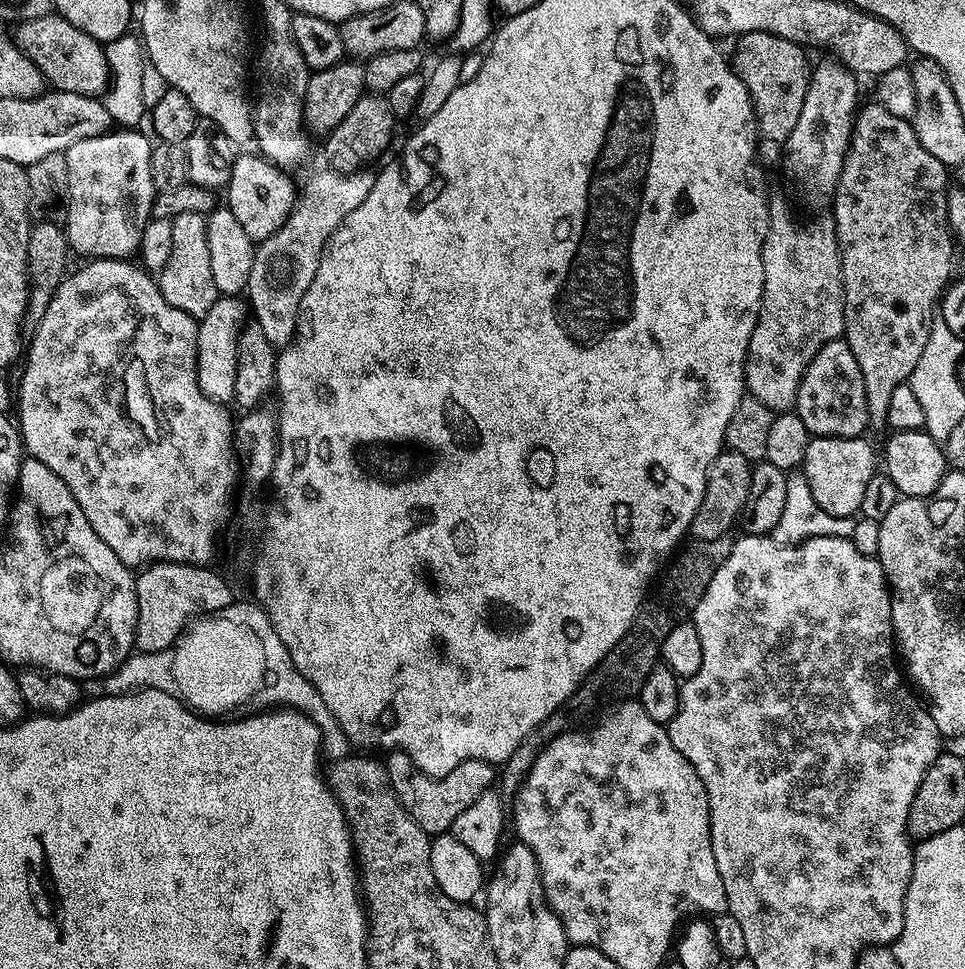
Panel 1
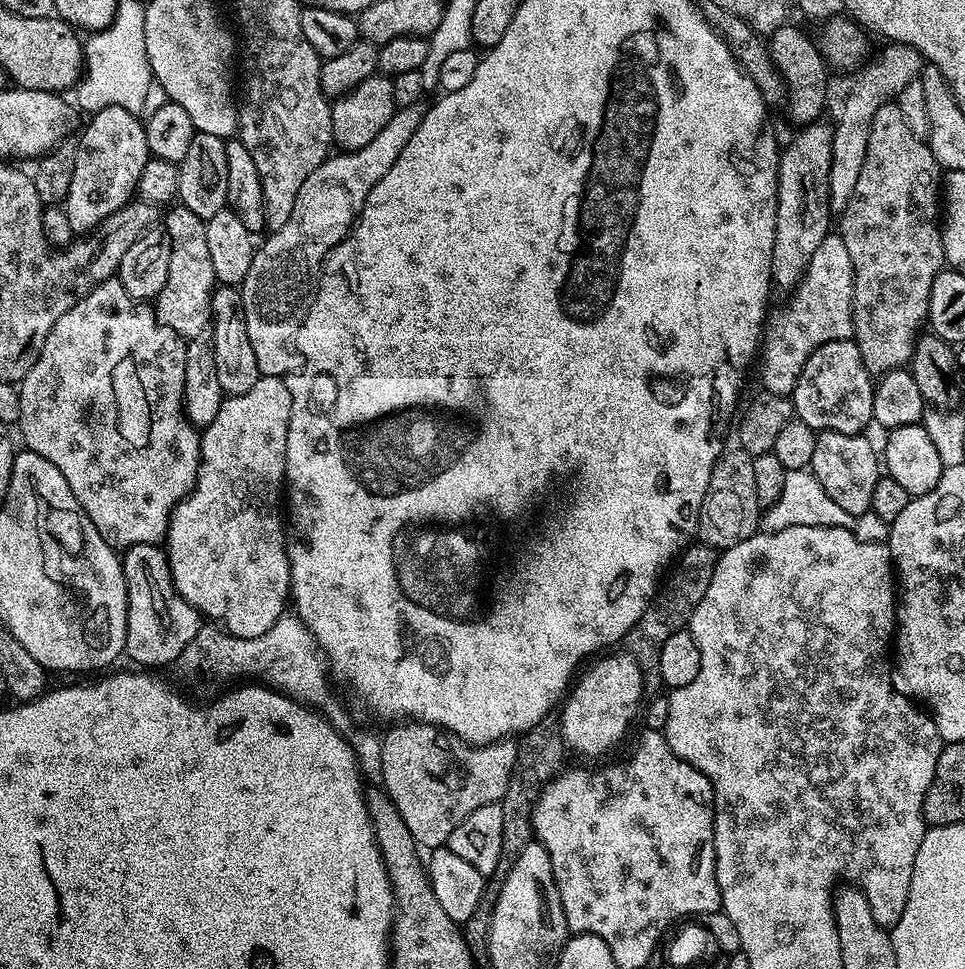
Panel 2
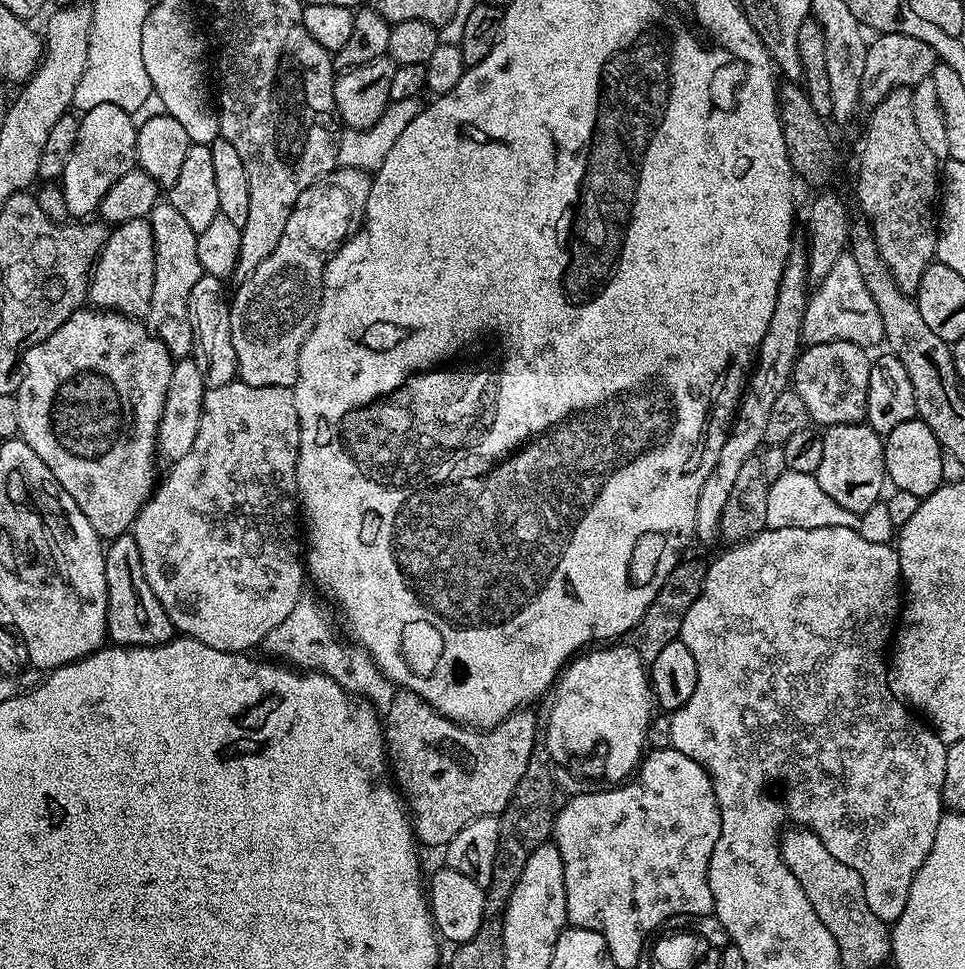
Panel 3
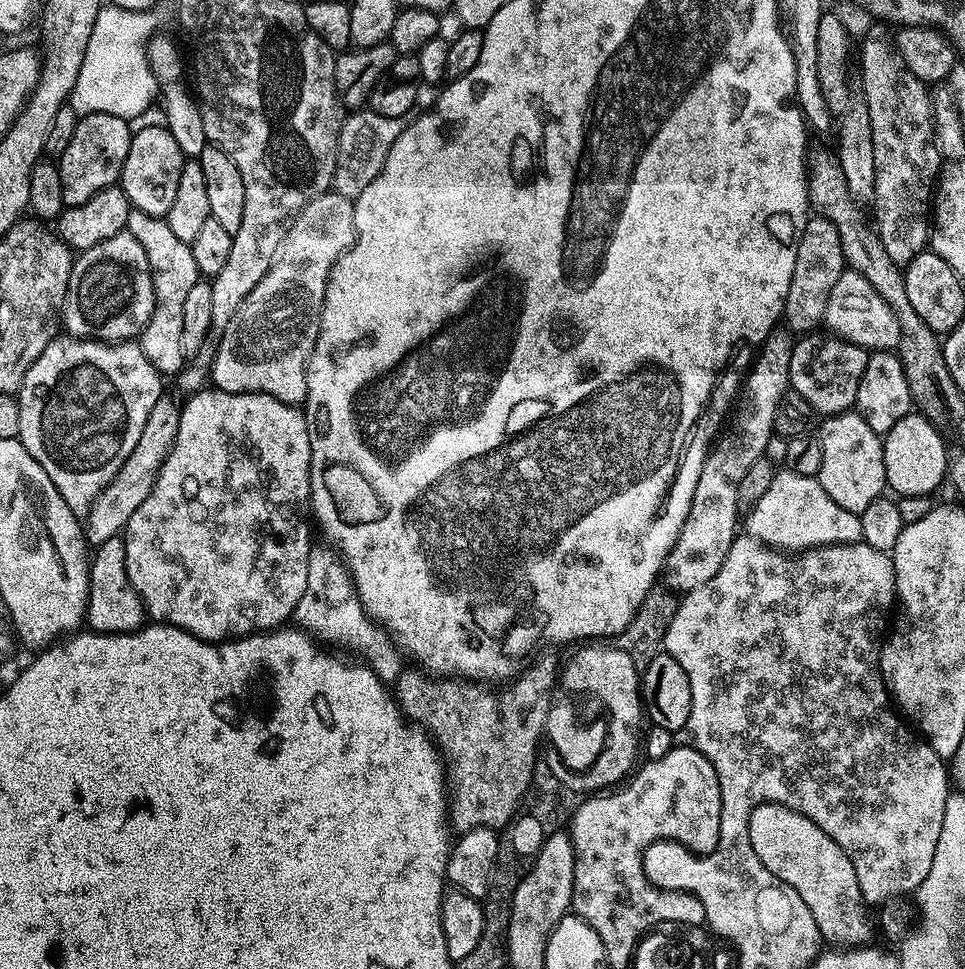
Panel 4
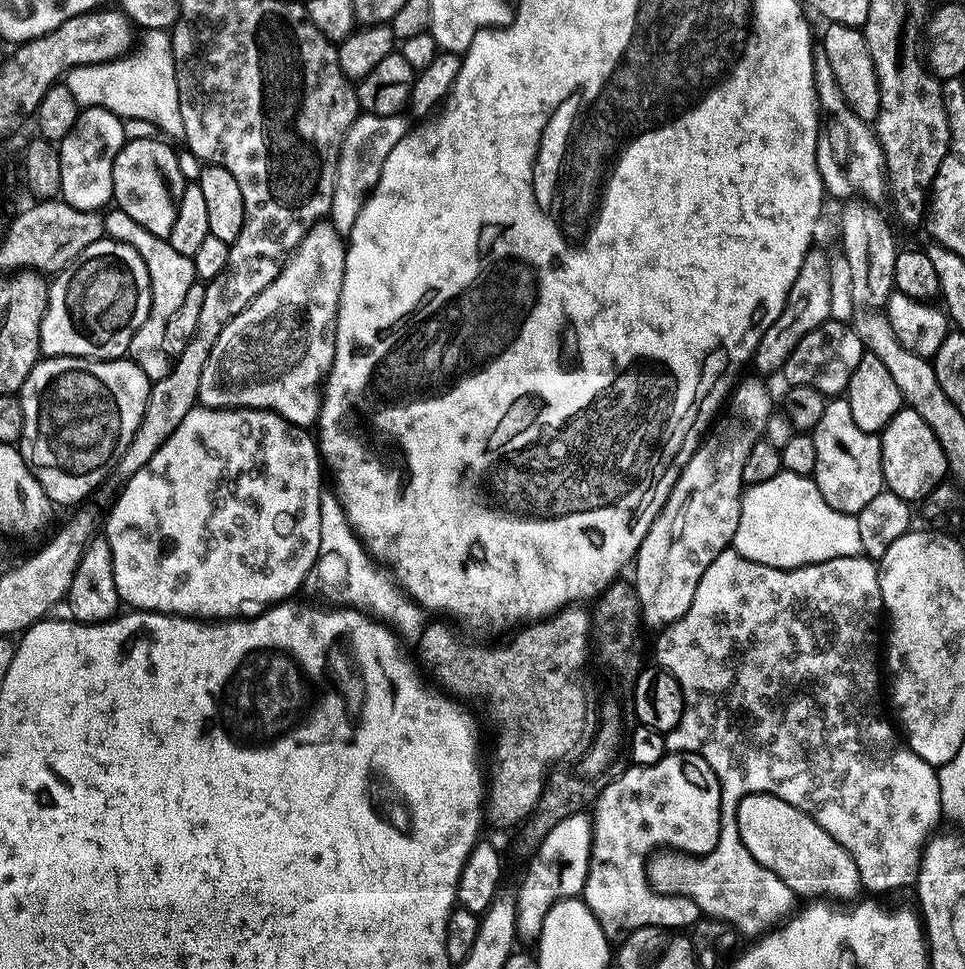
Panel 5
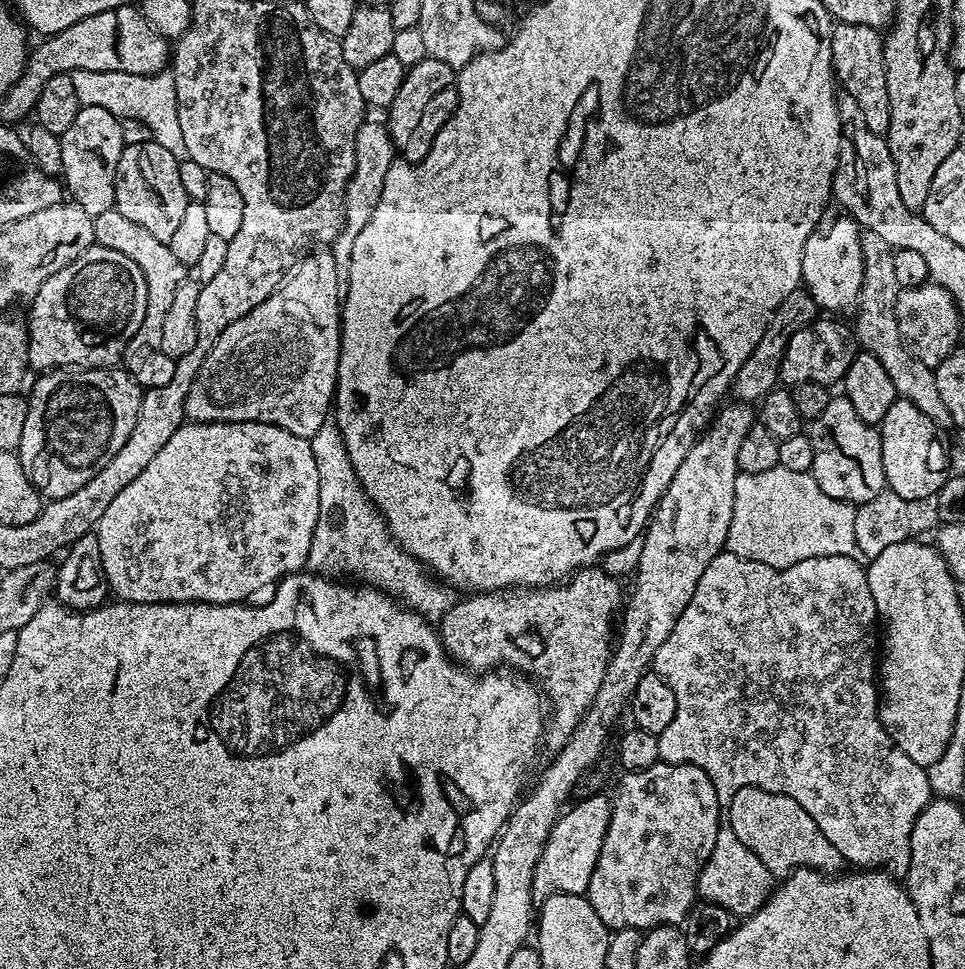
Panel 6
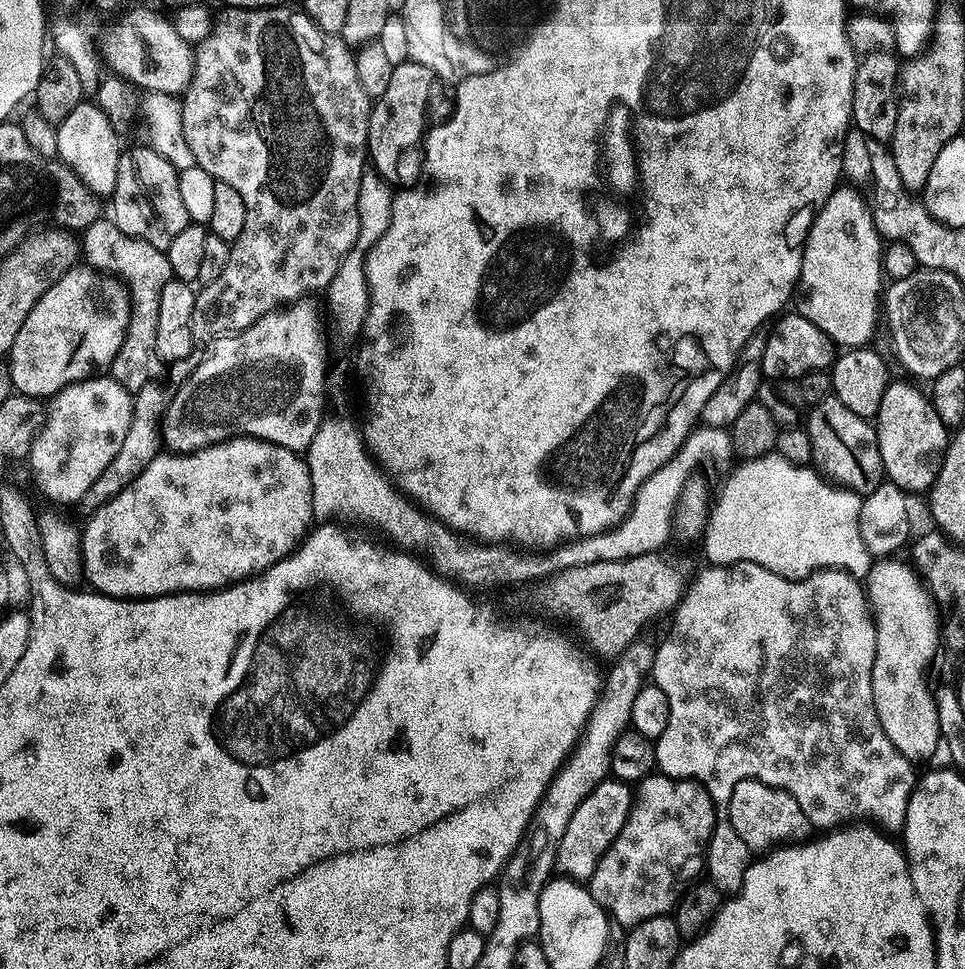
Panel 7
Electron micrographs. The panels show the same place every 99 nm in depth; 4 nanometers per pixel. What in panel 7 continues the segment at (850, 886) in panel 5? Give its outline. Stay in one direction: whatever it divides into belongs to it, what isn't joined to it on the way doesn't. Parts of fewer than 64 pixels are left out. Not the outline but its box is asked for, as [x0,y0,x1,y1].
[726,780,814,854]

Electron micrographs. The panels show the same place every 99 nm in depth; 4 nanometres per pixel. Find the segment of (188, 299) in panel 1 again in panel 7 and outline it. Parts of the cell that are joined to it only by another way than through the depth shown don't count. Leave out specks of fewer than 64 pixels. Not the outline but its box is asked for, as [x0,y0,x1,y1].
[82,218,174,394]

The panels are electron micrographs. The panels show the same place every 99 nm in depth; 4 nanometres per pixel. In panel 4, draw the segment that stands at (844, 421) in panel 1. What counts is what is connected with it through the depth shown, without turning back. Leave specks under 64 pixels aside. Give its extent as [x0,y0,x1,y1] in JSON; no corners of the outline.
[788,334,869,417]

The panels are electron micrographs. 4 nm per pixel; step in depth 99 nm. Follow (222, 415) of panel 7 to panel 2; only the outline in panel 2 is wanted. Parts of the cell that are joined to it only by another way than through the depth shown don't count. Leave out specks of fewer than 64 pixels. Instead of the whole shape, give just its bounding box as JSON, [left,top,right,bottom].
[239,103,425,378]

